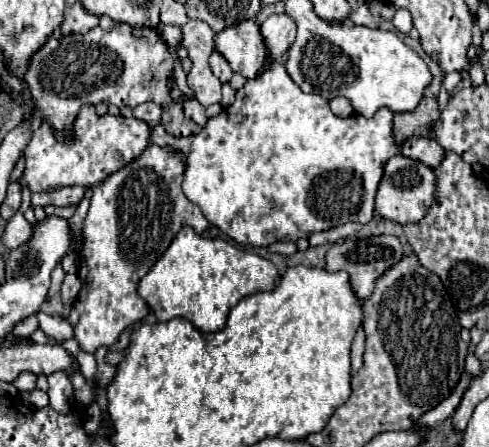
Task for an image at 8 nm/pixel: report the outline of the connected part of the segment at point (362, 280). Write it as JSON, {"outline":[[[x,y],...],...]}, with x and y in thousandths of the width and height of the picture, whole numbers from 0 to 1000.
{"outline":[[[775,526],[775,530],[751,530],[751,535],[706,535],[701,544],[677,548],[677,557],[665,566],[665,606],[710,606],[714,633],[734,673],[746,673],[763,655],[767,624],[787,611],[804,588],[812,588],[824,575],[828,557],[804,526]]]}

